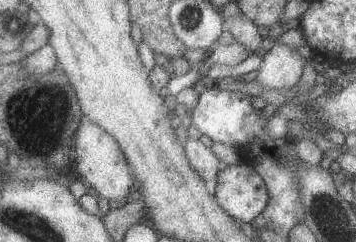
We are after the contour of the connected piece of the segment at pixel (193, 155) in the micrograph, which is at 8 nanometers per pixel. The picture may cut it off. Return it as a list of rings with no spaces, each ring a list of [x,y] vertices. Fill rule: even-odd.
[[[188,139],[184,148],[189,164],[193,166],[195,172],[200,174],[205,182],[217,178],[219,170],[221,170],[224,165],[219,158],[215,156],[211,148],[205,146],[200,139]]]

